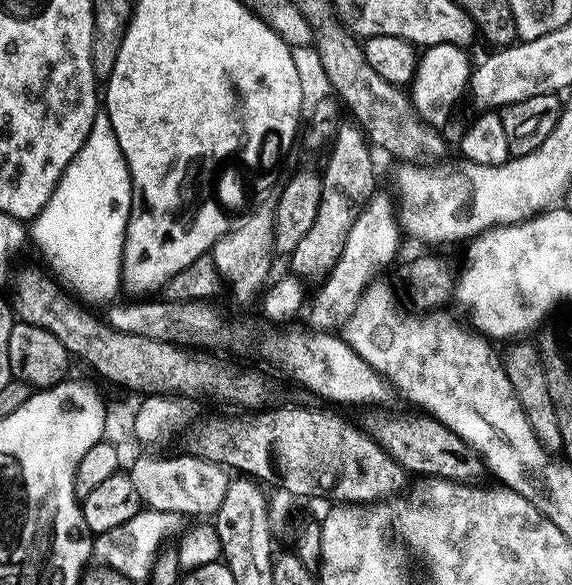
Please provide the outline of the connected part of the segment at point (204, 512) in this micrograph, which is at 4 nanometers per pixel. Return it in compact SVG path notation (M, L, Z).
M202 454L185 455L166 456L163 460L153 460L150 456L140 457L128 470L132 486L136 486L138 491L137 499L143 500L146 503L143 505L155 512L179 512L182 516L200 516L196 518L213 517L228 494L231 473L217 459L209 459Z

